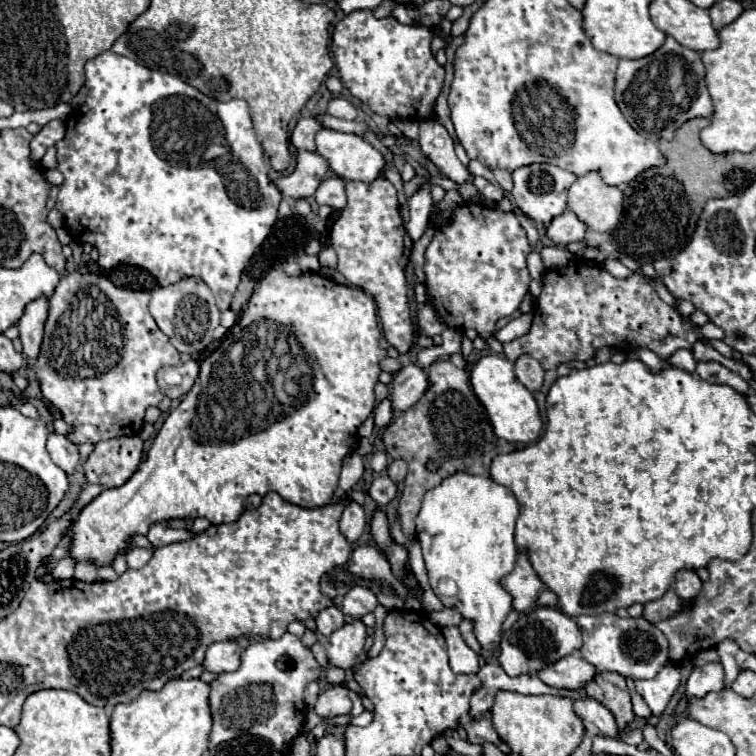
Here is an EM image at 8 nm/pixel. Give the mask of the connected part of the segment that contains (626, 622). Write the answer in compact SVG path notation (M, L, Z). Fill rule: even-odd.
M601 613L601 615L581 615L575 621L583 637L581 657L593 663L601 673L611 671L629 677L633 681L653 679L665 667L665 663L669 663L667 637L645 617L621 619L615 613Z

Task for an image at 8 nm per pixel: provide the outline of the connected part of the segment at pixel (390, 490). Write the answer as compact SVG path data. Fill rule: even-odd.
M387 475L377 477L373 481L373 485L369 487L369 495L377 505L387 505L395 495L397 495L397 485L393 479L389 479Z

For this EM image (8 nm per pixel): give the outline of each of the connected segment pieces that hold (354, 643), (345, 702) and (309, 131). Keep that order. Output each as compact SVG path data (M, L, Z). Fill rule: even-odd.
M351 619L343 627L331 633L327 645L327 661L341 669L353 669L357 663L357 655L361 653L367 639L367 627L363 621Z
M337 685L337 687L329 687L325 693L321 693L315 701L313 711L319 717L335 717L335 715L343 715L343 713L351 713L353 701L347 695L347 689Z
M301 117L291 133L291 143L293 147L305 149L305 151L315 151L315 133L321 129L321 125L313 117Z

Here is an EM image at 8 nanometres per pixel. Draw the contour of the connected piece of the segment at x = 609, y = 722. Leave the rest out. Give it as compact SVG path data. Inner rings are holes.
M581 697L581 699L573 701L573 709L581 717L587 733L599 735L599 737L617 737L619 735L615 717L599 701L595 701L591 697Z

